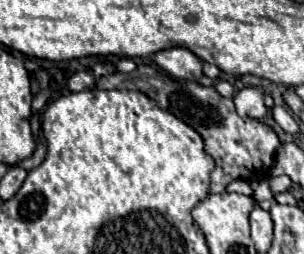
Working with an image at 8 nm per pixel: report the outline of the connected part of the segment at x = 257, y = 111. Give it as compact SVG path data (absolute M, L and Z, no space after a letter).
M244 87L238 91L234 97L236 111L240 117L252 117L252 119L262 119L266 115L266 105L264 105L264 93L256 87Z

